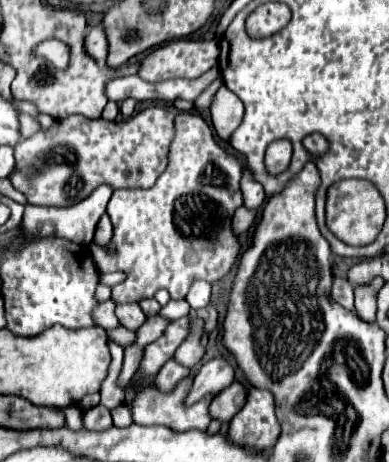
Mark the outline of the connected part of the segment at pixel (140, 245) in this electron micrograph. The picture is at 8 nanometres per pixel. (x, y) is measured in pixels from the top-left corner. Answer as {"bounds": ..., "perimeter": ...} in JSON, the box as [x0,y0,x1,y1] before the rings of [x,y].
{"bounds":[90,111,244,303],"perimeter":[[[180,111],[176,117],[176,135],[170,145],[170,163],[166,171],[150,189],[116,189],[108,203],[114,235],[108,245],[90,245],[90,253],[100,273],[126,273],[126,281],[112,287],[112,299],[116,299],[116,303],[140,301],[154,297],[158,289],[168,289],[172,299],[186,299],[188,287],[192,287],[196,279],[208,283],[220,281],[240,255],[240,241],[232,231],[232,215],[244,205],[240,177],[240,161],[234,155],[224,153],[224,149],[214,141],[206,121],[198,113]]]}

